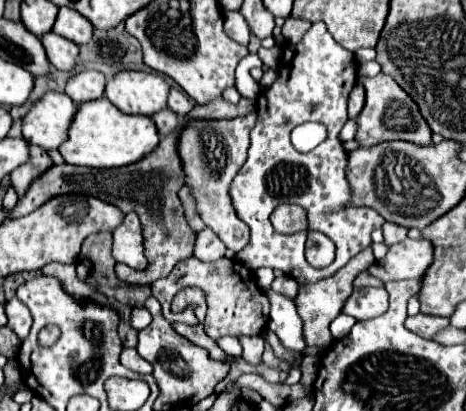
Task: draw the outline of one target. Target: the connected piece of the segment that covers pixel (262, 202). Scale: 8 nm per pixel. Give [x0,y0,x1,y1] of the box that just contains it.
[230,23,384,285]

